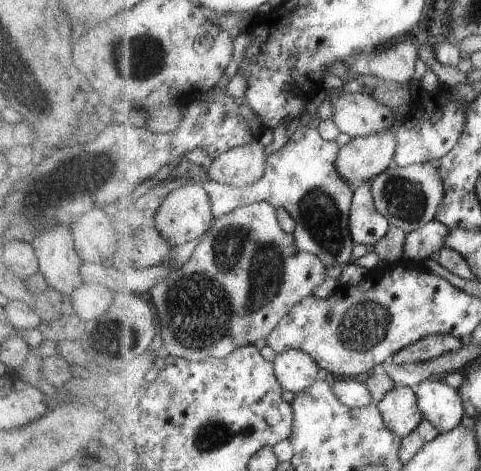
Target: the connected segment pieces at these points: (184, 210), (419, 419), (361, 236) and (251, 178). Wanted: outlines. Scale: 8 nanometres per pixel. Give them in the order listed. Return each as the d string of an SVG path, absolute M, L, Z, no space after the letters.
M197 182L171 192L161 204L153 223L162 232L163 238L166 238L174 248L203 237L212 228L213 220L215 220L213 200L204 189L202 182Z
M396 386L377 406L388 428L402 439L424 421L416 392L411 387Z
M371 183L354 191L350 210L350 233L355 243L376 245L390 232L390 219L377 210Z
M257 140L251 141L214 159L206 179L243 189L265 176L267 157L265 147Z

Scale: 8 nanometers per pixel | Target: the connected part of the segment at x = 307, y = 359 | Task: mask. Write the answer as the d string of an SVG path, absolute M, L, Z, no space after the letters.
M289 349L278 354L274 360L274 367L284 390L289 390L295 395L309 389L317 381L320 368L308 352L299 349Z

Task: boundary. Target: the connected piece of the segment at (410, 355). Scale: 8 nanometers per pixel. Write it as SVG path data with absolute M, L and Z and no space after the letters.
M450 334L431 335L407 345L400 350L390 361L402 364L424 363L441 356L447 351L458 351L464 344L461 337Z

